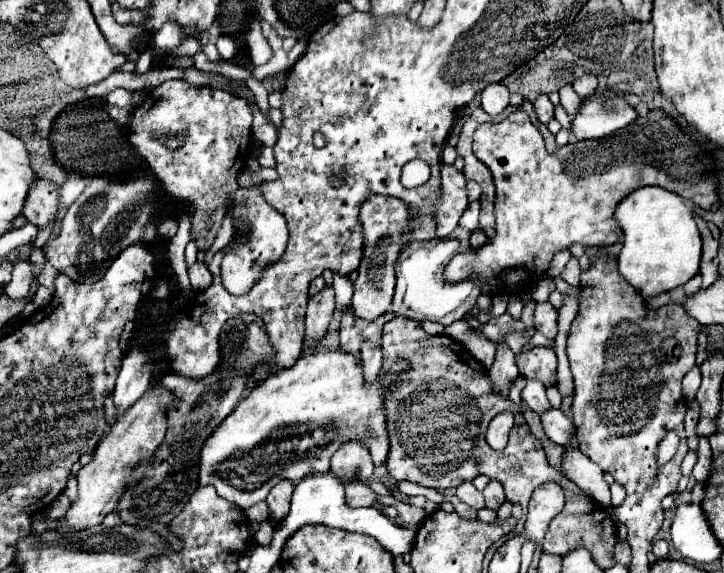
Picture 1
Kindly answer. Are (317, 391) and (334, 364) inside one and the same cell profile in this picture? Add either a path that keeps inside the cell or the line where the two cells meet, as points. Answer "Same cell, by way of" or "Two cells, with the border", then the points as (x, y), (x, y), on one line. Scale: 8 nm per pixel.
Same cell, by way of (331, 380)

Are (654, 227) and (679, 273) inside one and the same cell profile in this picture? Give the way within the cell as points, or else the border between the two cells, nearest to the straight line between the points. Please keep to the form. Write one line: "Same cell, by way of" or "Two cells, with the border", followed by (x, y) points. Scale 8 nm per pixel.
Same cell, by way of (659, 251)

